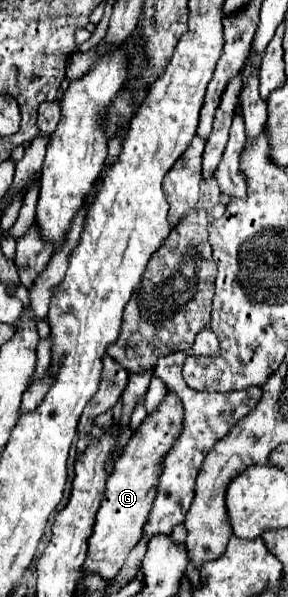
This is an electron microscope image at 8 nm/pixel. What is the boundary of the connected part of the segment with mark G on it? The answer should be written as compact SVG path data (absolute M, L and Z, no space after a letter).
M167 393L159 411L149 415L143 421L139 431L133 433L123 455L115 461L115 469L111 477L107 479L101 507L95 517L93 533L89 537L87 559L81 567L83 577L89 573L97 573L105 581L113 579L119 573L129 551L141 539L143 523L147 521L147 515L155 497L155 489L157 489L157 479L161 475L161 459L165 457L165 453L171 449L173 441L181 433L181 421L183 421L181 403L173 393Z

